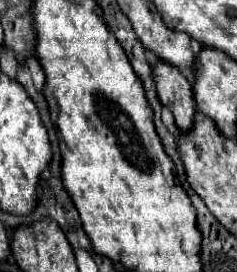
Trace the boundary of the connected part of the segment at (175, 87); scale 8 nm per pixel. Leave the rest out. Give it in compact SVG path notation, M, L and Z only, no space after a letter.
M158 62L154 68L156 76L156 88L160 102L176 116L176 124L182 132L190 132L194 126L194 92L188 78L174 66L166 62Z

